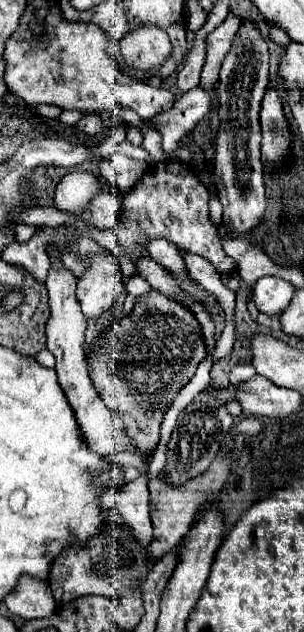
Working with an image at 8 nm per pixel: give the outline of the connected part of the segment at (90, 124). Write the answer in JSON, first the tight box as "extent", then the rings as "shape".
{"extent":[77,115,103,135],"shape":[[[85,115],[79,123],[77,123],[77,127],[85,133],[85,135],[95,135],[99,129],[101,129],[101,125],[103,125],[103,121],[101,121],[101,117],[99,115]]]}

